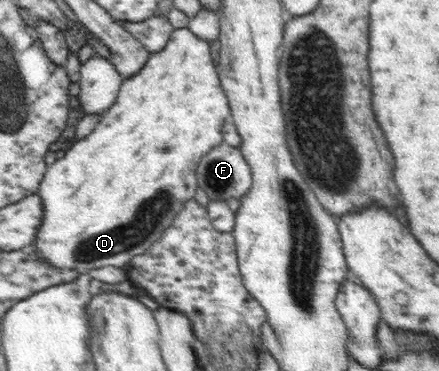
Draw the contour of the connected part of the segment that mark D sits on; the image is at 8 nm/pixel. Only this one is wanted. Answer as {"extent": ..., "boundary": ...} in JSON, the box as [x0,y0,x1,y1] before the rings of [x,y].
{"extent":[33,27,232,274],"boundary":[[[187,27],[175,29],[169,37],[169,43],[165,48],[161,52],[150,53],[145,66],[135,76],[123,79],[115,102],[103,112],[101,120],[92,125],[91,131],[83,138],[77,139],[75,144],[66,150],[63,158],[58,158],[47,166],[47,172],[45,172],[37,192],[41,197],[44,211],[41,224],[36,232],[37,240],[33,246],[35,249],[39,249],[37,255],[51,267],[79,271],[80,274],[107,266],[126,268],[131,259],[143,254],[151,247],[151,244],[163,236],[163,231],[171,226],[172,220],[178,215],[178,212],[183,210],[189,200],[193,200],[198,187],[196,168],[199,161],[215,145],[223,142],[222,126],[225,121],[231,120],[232,114],[216,66],[213,65],[211,59],[209,43],[199,39]]]}

